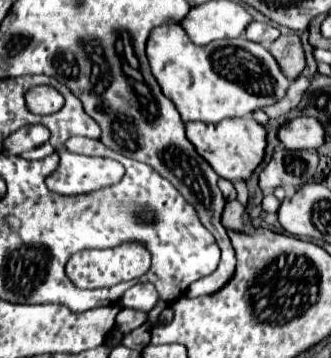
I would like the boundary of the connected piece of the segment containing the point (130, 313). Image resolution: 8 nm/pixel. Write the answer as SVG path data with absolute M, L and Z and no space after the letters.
M121 309L117 315L117 327L121 329L121 333L129 333L129 331L141 327L143 323L147 323L147 313L143 313L143 311Z

